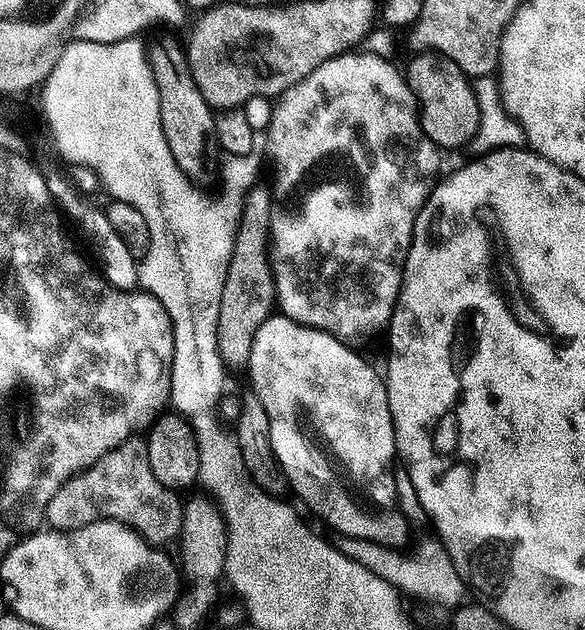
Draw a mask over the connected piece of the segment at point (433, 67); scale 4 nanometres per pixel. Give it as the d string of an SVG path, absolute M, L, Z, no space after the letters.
M418 54L412 59L408 72L406 68L406 79L416 95L420 125L426 138L441 150L471 145L479 130L480 114L476 90L468 73L435 54Z

